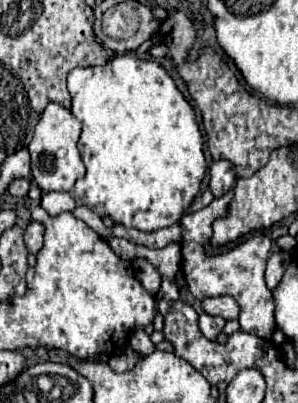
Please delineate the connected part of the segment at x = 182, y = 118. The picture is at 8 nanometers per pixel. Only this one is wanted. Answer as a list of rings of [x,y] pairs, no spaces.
[[[126,53],[102,67],[76,67],[68,75],[68,91],[72,95],[72,115],[82,123],[78,149],[86,165],[84,179],[70,191],[76,205],[86,205],[100,217],[110,215],[114,223],[140,231],[158,231],[178,223],[200,191],[206,159],[194,107],[168,71],[156,61],[144,61],[134,57],[134,53]]]

